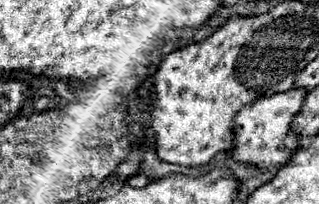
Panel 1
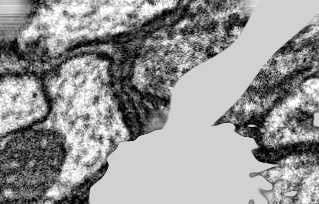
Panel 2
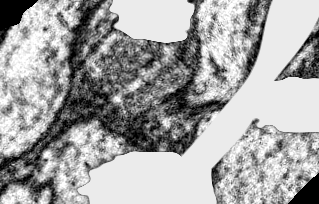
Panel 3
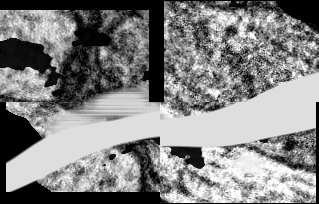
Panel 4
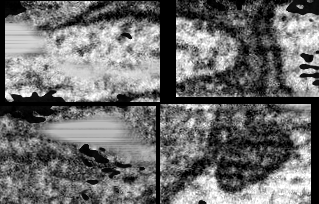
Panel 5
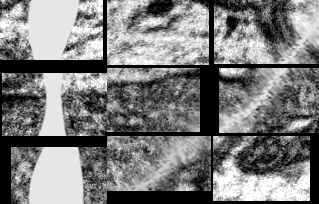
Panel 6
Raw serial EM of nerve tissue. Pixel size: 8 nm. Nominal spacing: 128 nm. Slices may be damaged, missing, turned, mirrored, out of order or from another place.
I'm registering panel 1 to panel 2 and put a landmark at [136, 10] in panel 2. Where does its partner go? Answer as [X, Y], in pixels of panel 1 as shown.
[159, 196]

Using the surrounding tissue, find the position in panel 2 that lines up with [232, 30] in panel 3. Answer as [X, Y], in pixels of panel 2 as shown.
[295, 135]

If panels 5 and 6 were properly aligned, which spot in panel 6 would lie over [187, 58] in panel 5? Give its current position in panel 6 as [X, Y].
[186, 57]

